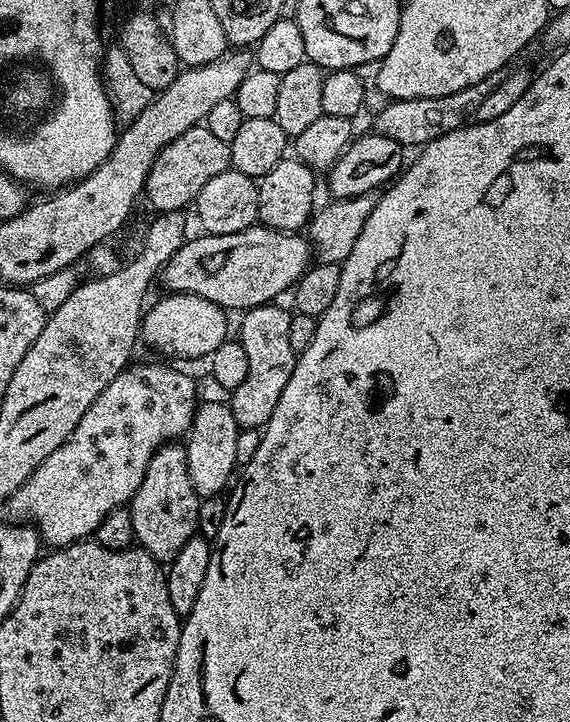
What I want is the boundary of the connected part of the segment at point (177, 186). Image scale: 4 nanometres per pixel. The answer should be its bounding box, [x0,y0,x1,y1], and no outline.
[143,126,232,213]

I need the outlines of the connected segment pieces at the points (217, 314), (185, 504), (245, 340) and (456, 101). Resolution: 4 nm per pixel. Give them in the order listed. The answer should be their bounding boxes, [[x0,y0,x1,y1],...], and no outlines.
[[141,293,228,358],[130,442,201,562],[230,302,298,429],[374,72,502,146]]

